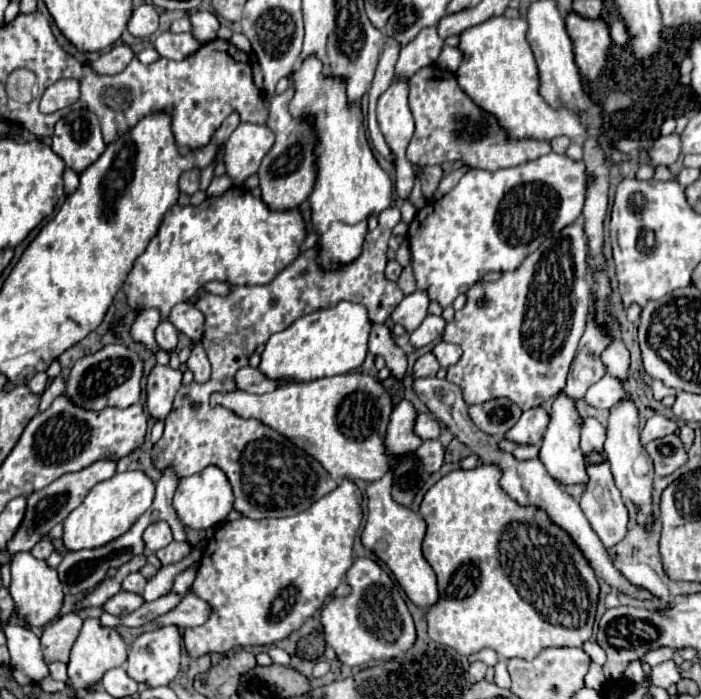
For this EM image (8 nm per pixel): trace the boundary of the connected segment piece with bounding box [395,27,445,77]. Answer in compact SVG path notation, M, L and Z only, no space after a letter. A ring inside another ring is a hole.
M437 27L423 29L411 43L407 43L401 53L395 67L397 77L413 77L419 69L425 65L433 65L445 47L445 39L439 37Z

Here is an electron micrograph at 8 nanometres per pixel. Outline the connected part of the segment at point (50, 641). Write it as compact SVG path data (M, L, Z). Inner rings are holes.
M67 613L43 629L41 651L45 663L69 661L69 651L83 627L83 619L77 613Z

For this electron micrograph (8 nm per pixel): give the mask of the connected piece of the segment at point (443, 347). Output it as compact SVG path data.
M445 341L437 343L435 349L433 349L433 353L435 353L439 365L445 367L445 369L449 369L451 365L455 365L461 359L461 347L453 345L453 343L445 343Z

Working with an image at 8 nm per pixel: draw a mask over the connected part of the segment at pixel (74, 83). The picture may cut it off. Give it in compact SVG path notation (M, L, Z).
M59 79L45 91L45 95L41 99L41 111L53 113L57 109L73 105L77 99L79 99L79 81L77 79Z

